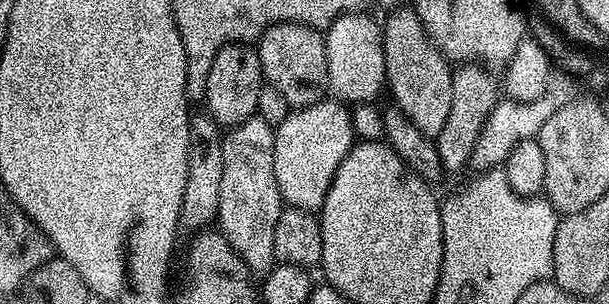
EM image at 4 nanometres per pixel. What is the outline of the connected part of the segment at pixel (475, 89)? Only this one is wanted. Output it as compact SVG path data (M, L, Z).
M465 63L453 69L451 115L447 115L447 123L443 123L443 131L435 138L441 168L446 174L457 173L461 168L469 165L471 155L475 151L475 139L479 139L479 131L483 131L485 121L497 106L499 81L489 73L492 72L486 66L476 63Z

